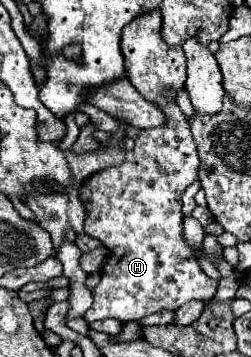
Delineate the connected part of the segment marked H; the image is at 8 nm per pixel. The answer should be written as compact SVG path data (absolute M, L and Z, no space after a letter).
M171 93L163 107L157 103L155 107L165 115L165 125L141 129L135 137L135 147L125 153L123 165L107 167L91 175L81 187L81 201L87 213L83 229L109 249L101 281L91 291L93 305L85 315L87 323L107 317L127 323L163 309L175 311L193 299L207 303L219 285L197 263L199 255L207 253L187 247L183 241L181 195L197 181L199 173L199 157L189 121Z

